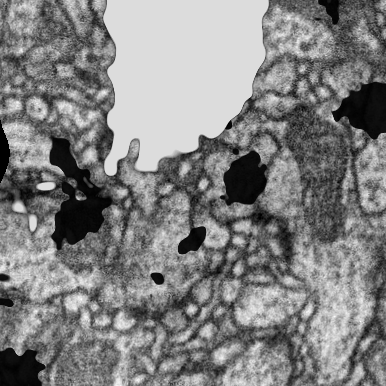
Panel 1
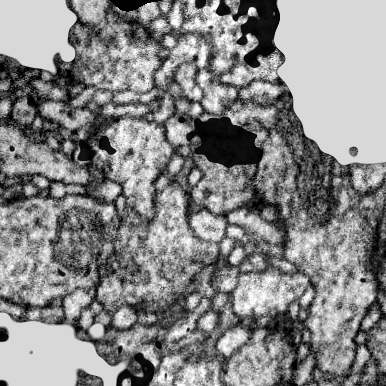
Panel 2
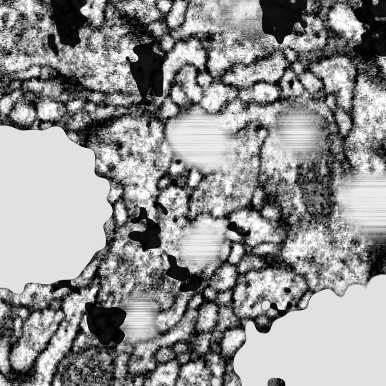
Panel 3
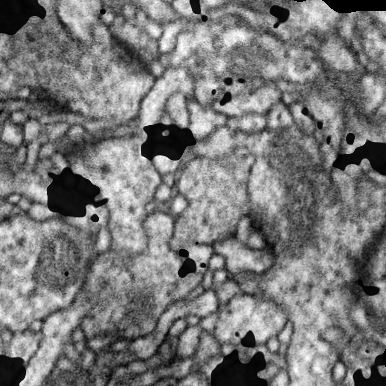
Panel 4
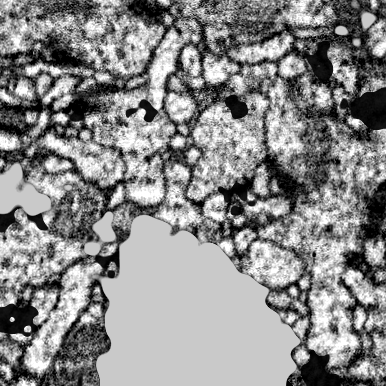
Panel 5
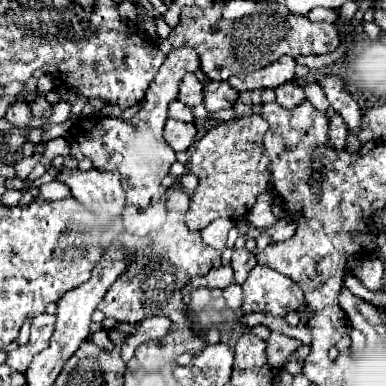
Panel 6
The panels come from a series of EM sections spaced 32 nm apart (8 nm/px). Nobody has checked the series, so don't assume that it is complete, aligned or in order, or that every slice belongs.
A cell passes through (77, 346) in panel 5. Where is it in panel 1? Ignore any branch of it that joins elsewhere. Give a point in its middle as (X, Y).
(90, 382)

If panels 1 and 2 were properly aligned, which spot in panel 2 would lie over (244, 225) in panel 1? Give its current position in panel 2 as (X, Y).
(238, 214)

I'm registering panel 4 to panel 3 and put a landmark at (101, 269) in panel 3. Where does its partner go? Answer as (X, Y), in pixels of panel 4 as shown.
(83, 291)

